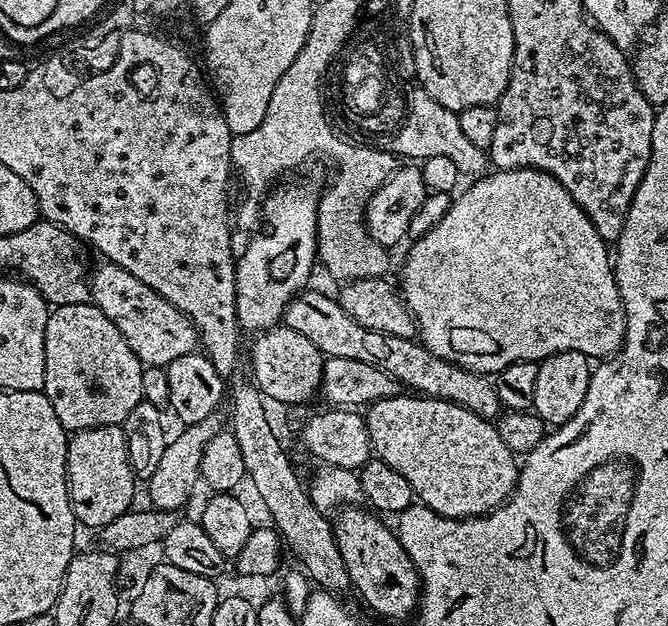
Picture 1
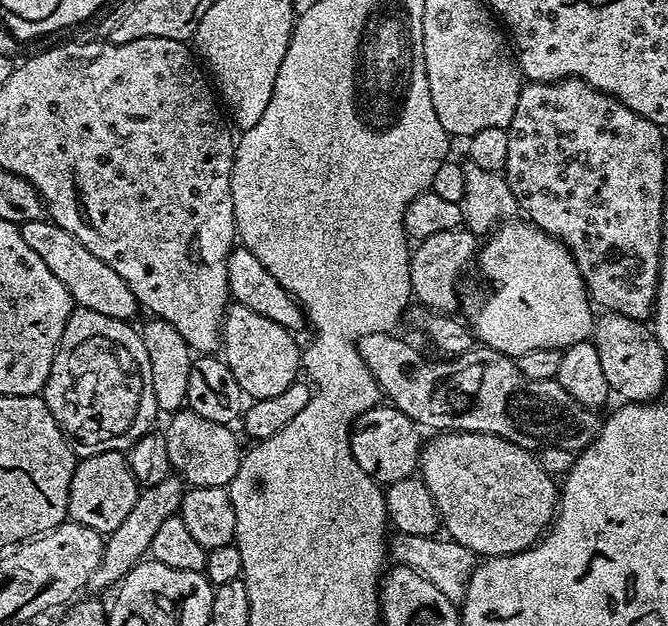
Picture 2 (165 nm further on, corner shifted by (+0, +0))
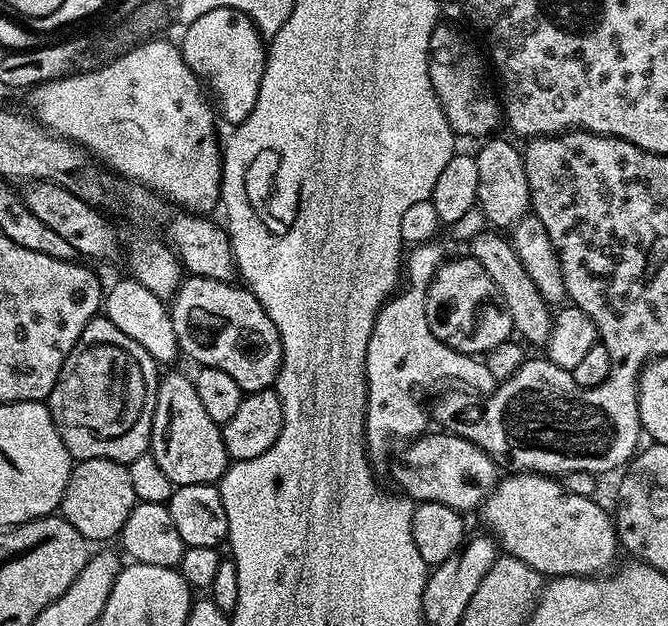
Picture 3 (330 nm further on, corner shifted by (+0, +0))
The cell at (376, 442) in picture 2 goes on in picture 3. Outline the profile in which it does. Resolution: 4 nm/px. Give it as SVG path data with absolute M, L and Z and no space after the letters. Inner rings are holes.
M429 431L416 437L405 448L408 449L392 468L392 476L400 487L397 489L413 502L442 502L442 506L450 506L455 512L468 514L471 508L472 511L479 509L498 483L497 461L474 442L451 432Z

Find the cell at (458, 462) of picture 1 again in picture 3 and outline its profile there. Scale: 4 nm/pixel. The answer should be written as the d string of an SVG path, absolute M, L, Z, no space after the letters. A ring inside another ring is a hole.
M518 472L497 483L478 515L507 555L526 562L541 577L599 576L617 563L618 541L613 517L598 501L566 490L559 479Z

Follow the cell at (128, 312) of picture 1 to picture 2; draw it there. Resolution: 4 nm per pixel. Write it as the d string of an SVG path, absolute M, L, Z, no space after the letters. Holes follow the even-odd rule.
M48 218L21 224L20 233L30 250L34 250L34 254L38 254L38 258L42 258L46 266L50 266L54 278L58 278L58 282L62 282L62 286L70 290L73 305L98 310L98 314L106 314L106 318L126 321L133 319L132 315L138 312L138 305L130 286L116 271L110 270L110 266L106 266L102 258L90 254L90 250L86 250L86 246L82 246L82 242L74 238L74 234L66 234L62 226L53 224Z

